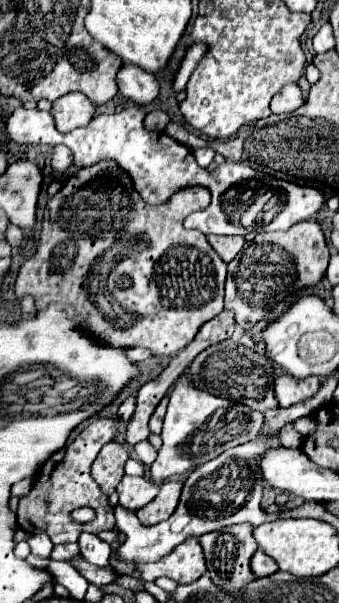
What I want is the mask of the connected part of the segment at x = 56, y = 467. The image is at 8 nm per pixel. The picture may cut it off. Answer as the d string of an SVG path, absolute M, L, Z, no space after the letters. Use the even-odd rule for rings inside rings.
M100 418L92 422L90 426L86 426L74 442L66 444L62 450L58 450L56 454L48 458L48 462L38 470L32 490L26 496L22 496L18 502L18 512L16 512L18 526L24 532L28 534L46 532L54 544L64 544L64 542L78 542L78 536L82 532L98 534L102 530L112 530L116 526L114 508L110 506L108 496L100 490L100 486L90 476L90 466L94 458L98 456L100 448L112 440L116 430L118 428L114 420ZM82 506L92 508L96 512L96 518L86 524L76 522L70 514L72 510L82 508Z

